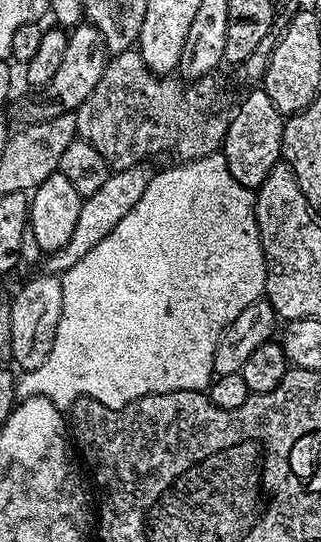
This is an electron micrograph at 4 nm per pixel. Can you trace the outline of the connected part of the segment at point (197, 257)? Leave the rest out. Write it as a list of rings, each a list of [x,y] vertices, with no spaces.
[[[221,152],[210,157],[201,157],[198,161],[178,163],[175,169],[166,169],[149,178],[146,190],[139,202],[128,210],[122,219],[111,229],[106,238],[98,243],[75,266],[61,274],[62,314],[48,351],[48,359],[40,367],[27,369],[17,378],[16,393],[19,398],[42,397],[52,402],[57,409],[69,410],[79,397],[91,397],[94,401],[104,403],[109,409],[122,409],[149,393],[171,393],[172,391],[206,391],[215,376],[214,356],[218,340],[226,330],[251,303],[259,300],[266,292],[266,256],[260,243],[258,224],[254,218],[255,194],[248,187],[232,179],[228,163]]]

